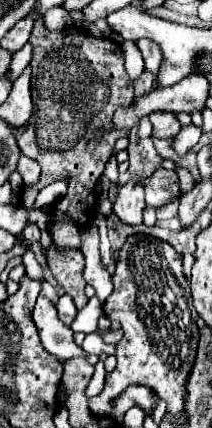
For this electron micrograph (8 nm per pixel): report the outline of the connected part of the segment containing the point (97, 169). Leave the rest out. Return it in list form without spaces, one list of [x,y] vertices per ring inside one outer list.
[[[39,17],[35,21],[33,33],[29,43],[33,45],[33,79],[31,79],[31,95],[33,95],[33,115],[31,119],[17,129],[17,143],[25,157],[35,159],[41,165],[41,179],[33,187],[21,189],[21,203],[27,209],[33,209],[37,193],[43,185],[49,185],[55,179],[69,177],[69,189],[63,199],[59,199],[53,207],[53,215],[45,215],[43,211],[31,211],[29,223],[37,223],[43,231],[41,245],[47,249],[47,265],[59,285],[65,289],[67,295],[73,297],[77,309],[87,305],[85,295],[85,279],[83,271],[85,259],[81,251],[59,251],[51,247],[51,237],[45,231],[45,223],[51,219],[73,219],[79,225],[85,225],[93,219],[95,211],[95,185],[105,169],[111,151],[97,147],[95,153],[85,151],[85,143],[97,127],[105,127],[107,131],[111,125],[111,117],[119,105],[129,105],[133,101],[133,85],[125,73],[123,65],[123,51],[119,43],[113,39],[95,39],[93,35],[85,33],[79,37],[79,31],[49,31]]]

